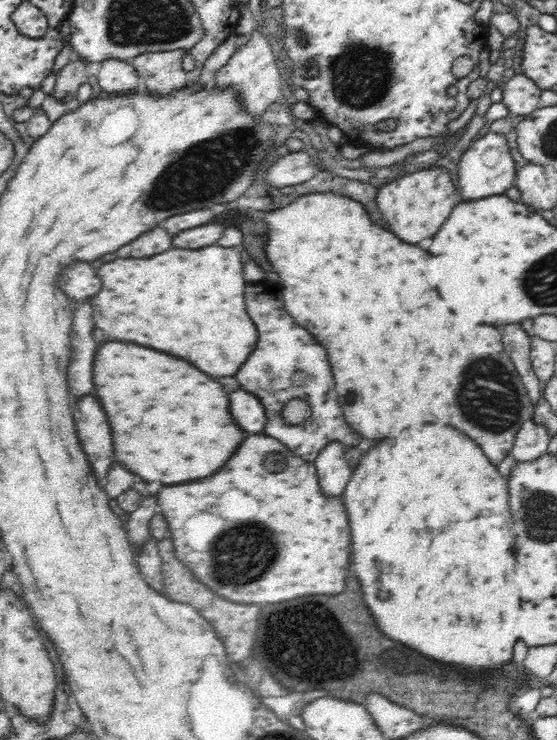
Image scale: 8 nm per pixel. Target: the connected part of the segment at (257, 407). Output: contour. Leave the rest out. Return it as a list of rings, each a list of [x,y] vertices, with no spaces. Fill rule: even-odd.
[[[240,388],[232,392],[232,406],[240,424],[244,424],[244,428],[248,428],[250,432],[262,432],[266,428],[268,414],[258,394]]]

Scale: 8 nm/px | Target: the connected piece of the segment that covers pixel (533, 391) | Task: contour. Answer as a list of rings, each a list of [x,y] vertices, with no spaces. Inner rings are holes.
[[[508,322],[502,326],[502,338],[504,338],[504,346],[512,361],[516,363],[522,380],[528,387],[530,398],[535,400],[541,393],[540,379],[536,376],[531,361],[532,335],[522,326],[521,322]]]

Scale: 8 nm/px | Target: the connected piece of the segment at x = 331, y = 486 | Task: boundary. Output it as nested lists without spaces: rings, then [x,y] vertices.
[[[328,442],[316,458],[316,466],[320,468],[320,482],[328,492],[344,492],[346,482],[352,476],[352,466],[346,458],[346,446],[342,442]]]

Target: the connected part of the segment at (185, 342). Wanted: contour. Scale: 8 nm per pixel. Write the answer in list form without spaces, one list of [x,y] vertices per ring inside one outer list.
[[[206,246],[206,248],[170,248],[162,254],[150,256],[150,258],[116,258],[110,262],[104,262],[100,266],[100,276],[104,280],[102,288],[98,294],[94,294],[90,298],[92,306],[96,308],[96,320],[98,320],[98,328],[104,330],[106,334],[118,338],[118,340],[130,340],[136,344],[144,344],[150,348],[160,348],[164,352],[172,352],[176,356],[184,356],[186,360],[192,360],[194,364],[200,364],[200,368],[204,368],[204,372],[212,372],[214,376],[228,376],[234,374],[236,368],[244,362],[244,356],[248,356],[248,352],[252,352],[252,348],[256,346],[256,328],[252,324],[252,320],[248,318],[248,314],[244,312],[244,288],[246,288],[246,280],[244,280],[244,266],[242,260],[238,256],[240,252],[236,252],[236,248],[224,248],[224,246]]]

